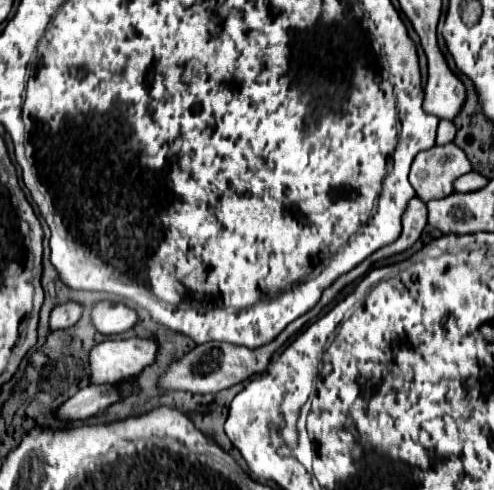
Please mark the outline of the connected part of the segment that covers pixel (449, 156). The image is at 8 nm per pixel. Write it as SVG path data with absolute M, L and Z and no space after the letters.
M448 142L416 154L410 170L410 184L424 202L446 198L454 192L454 180L470 170L472 164L468 156L454 142Z

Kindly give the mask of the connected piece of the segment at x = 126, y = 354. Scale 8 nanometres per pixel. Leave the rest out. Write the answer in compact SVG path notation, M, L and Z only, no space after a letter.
M148 338L106 340L92 348L92 384L116 384L156 362L158 342Z

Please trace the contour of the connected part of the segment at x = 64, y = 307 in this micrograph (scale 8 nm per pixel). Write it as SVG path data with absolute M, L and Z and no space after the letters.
M76 302L60 304L50 314L50 328L52 330L64 330L74 326L82 318L82 306Z

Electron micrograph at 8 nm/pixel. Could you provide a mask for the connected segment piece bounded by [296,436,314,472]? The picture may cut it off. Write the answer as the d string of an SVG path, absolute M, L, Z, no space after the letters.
M302 436L302 438L300 438L300 446L296 448L296 458L308 468L308 472L312 472L312 468L310 468L312 456L314 456L314 448L310 446L310 440L306 440L306 438Z

